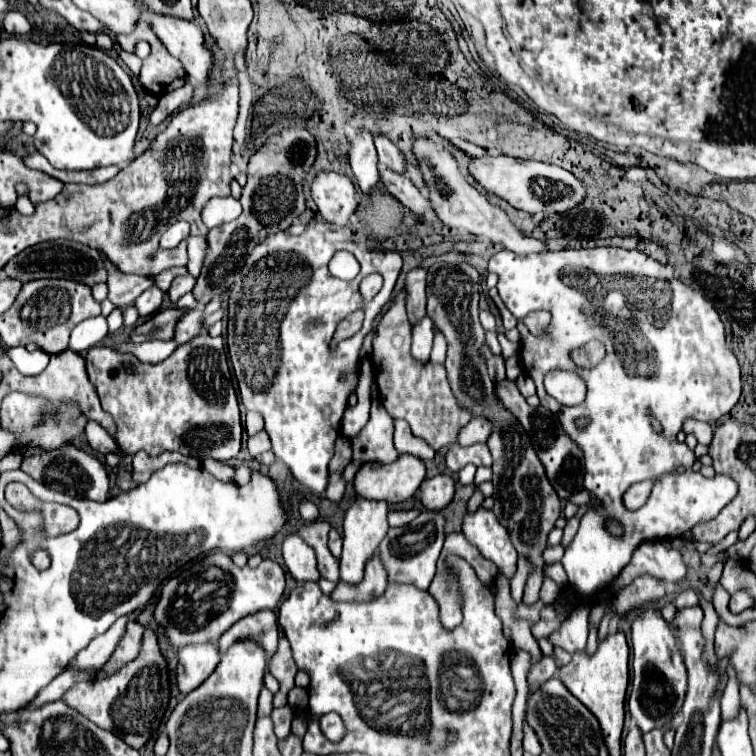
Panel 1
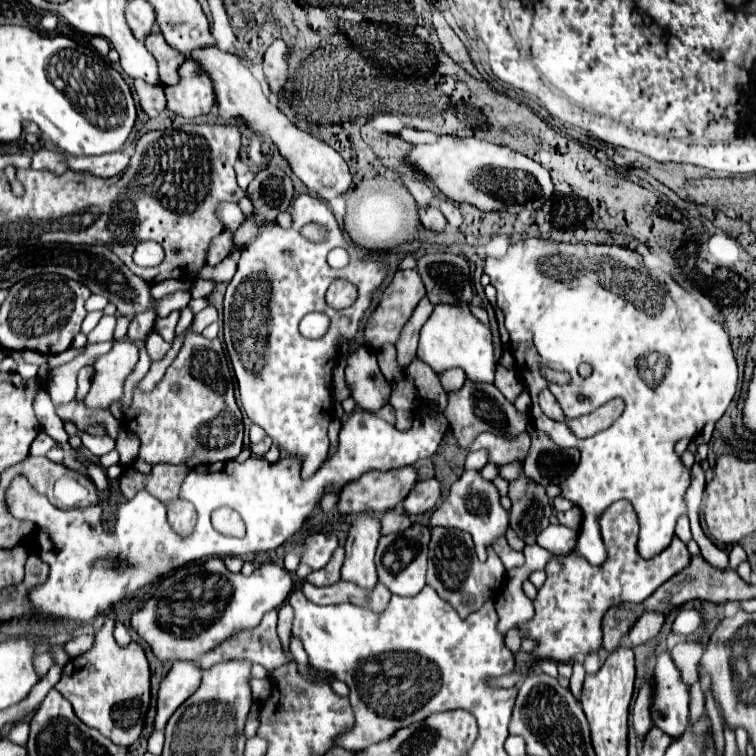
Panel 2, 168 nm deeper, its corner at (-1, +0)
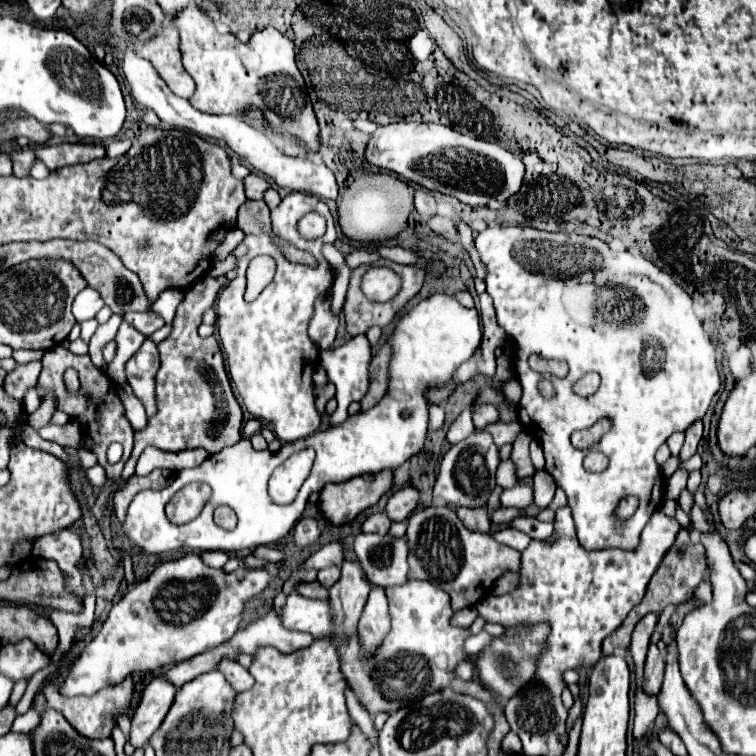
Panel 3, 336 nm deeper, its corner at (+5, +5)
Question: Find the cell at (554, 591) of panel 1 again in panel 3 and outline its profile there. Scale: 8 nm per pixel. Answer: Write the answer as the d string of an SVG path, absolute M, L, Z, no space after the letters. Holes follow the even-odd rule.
M446 506L414 512L408 518L406 536L410 544L410 580L428 580L436 588L448 590L454 610L478 604L502 574L508 570L518 574L522 568L522 554L518 550L498 544L490 534L468 530L456 512Z

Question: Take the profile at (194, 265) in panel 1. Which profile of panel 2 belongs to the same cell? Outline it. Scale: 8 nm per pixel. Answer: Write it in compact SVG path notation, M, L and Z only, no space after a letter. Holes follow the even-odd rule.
M222 231L210 245L208 249L208 265L218 265L224 257L232 255L232 249L236 249L234 245L234 237L230 231Z

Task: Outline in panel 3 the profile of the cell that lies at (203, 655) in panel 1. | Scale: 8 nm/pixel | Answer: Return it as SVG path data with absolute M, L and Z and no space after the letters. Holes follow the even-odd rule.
M164 676L152 678L150 684L144 688L140 706L136 708L132 718L130 744L134 748L142 748L150 740L150 736L160 728L164 716L172 706L176 690L178 688L174 688L174 684Z

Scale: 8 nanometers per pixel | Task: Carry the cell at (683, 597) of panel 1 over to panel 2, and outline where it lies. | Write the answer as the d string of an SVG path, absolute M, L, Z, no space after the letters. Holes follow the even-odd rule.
M682 609L672 625L672 631L676 635L690 635L692 631L696 631L700 627L700 613L696 609Z

